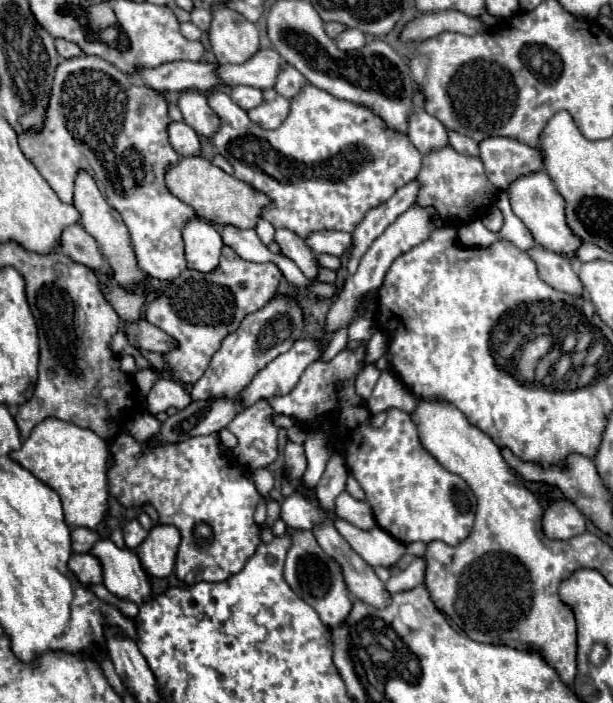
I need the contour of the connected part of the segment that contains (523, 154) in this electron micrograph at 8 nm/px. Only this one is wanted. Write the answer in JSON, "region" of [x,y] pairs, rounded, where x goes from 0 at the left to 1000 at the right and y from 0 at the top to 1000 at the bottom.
{"region":[[[793,196],[783,202],[783,228],[790,230],[796,256],[825,270],[832,256],[858,250],[858,245],[884,245],[884,213],[865,211],[835,196]]]}

